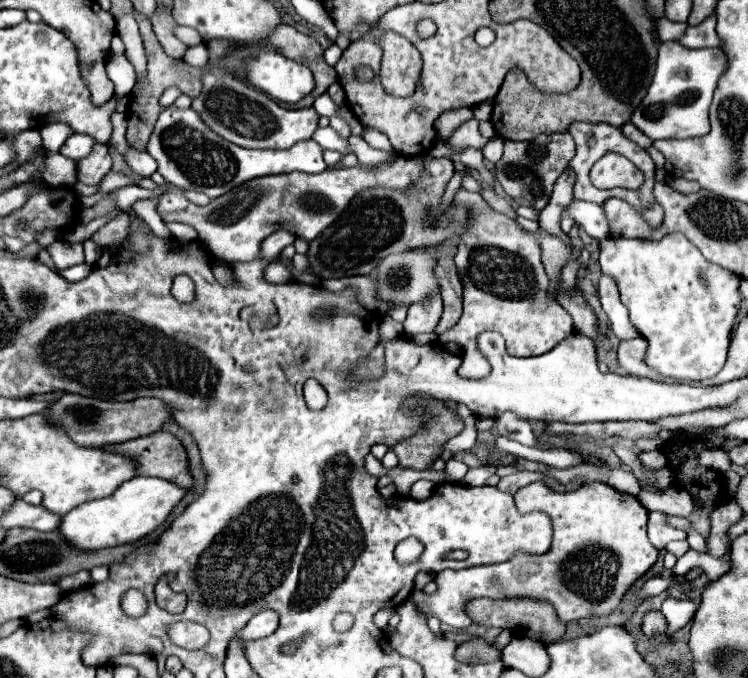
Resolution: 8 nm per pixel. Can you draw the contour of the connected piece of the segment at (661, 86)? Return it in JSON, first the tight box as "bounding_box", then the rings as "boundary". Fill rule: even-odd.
{"bounding_box":[632,42,726,140],"boundary":[[[662,42],[656,74],[648,94],[632,114],[632,124],[652,140],[696,138],[710,132],[708,108],[720,74],[726,68],[726,56],[720,48],[686,48],[678,42]]]}

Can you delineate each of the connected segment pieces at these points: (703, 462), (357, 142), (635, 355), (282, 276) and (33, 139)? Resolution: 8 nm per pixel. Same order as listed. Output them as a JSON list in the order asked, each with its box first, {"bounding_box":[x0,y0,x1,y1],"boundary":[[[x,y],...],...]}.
[{"bounding_box":[698,450,730,474],"boundary":[[[705,450],[703,451],[699,458],[698,464],[701,466],[706,466],[724,474],[730,470],[730,460],[728,460],[728,454],[724,450]]]},{"bounding_box":[348,135,397,166],"boundary":[[[351,135],[348,139],[350,150],[363,165],[380,166],[393,163],[397,155],[370,147],[360,136]]]},{"bounding_box":[618,336,670,382],"boundary":[[[642,336],[632,338],[632,340],[620,340],[618,362],[624,370],[628,370],[634,376],[652,378],[652,380],[660,380],[660,382],[670,382],[666,376],[660,376],[658,372],[652,372],[652,368],[646,368],[644,356],[646,356],[646,340]]]},{"bounding_box":[264,262,292,284],"boundary":[[[270,262],[270,264],[266,266],[266,270],[264,270],[264,278],[270,280],[270,282],[272,282],[272,280],[282,280],[282,284],[292,280],[288,268],[286,268],[284,264],[280,264],[280,262]]]},{"bounding_box":[12,130,42,162],"boundary":[[[24,130],[16,136],[12,136],[12,148],[16,152],[16,158],[12,162],[26,162],[32,159],[42,146],[42,138],[38,130]]]}]

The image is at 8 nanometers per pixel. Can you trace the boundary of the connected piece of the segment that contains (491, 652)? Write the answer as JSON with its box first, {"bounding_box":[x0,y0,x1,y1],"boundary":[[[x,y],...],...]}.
{"bounding_box":[454,638,500,662],"boundary":[[[475,638],[460,644],[454,656],[460,662],[492,662],[492,660],[500,660],[500,650],[490,648],[490,645],[482,638]]]}

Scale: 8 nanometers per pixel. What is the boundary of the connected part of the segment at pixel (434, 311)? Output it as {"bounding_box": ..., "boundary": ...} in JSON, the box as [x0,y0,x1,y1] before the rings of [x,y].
{"bounding_box":[404,296,442,334],"boundary":[[[434,296],[432,300],[426,300],[422,304],[412,304],[408,308],[408,316],[404,320],[404,332],[406,334],[434,332],[436,326],[438,326],[440,314],[442,314],[440,296]]]}

